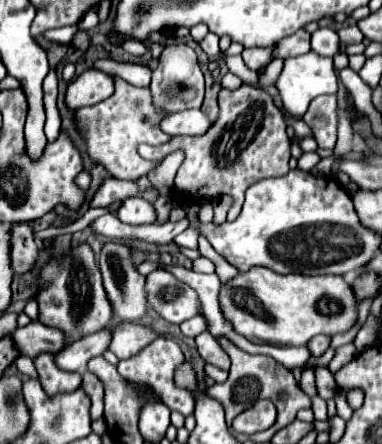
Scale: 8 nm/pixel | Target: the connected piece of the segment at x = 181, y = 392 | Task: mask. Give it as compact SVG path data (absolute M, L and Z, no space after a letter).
M159 336L157 340L153 340L151 344L147 344L141 352L137 352L135 356L127 358L127 360L121 360L117 364L117 370L123 378L127 380L133 380L133 382L143 382L143 384L149 384L151 388L155 388L155 392L161 396L163 404L167 404L171 410L177 410L181 412L183 416L189 416L195 408L195 398L193 394L187 390L187 388L181 388L175 384L175 370L179 366L185 364L185 356L181 352L181 348L175 344L175 340L171 338L163 338Z

